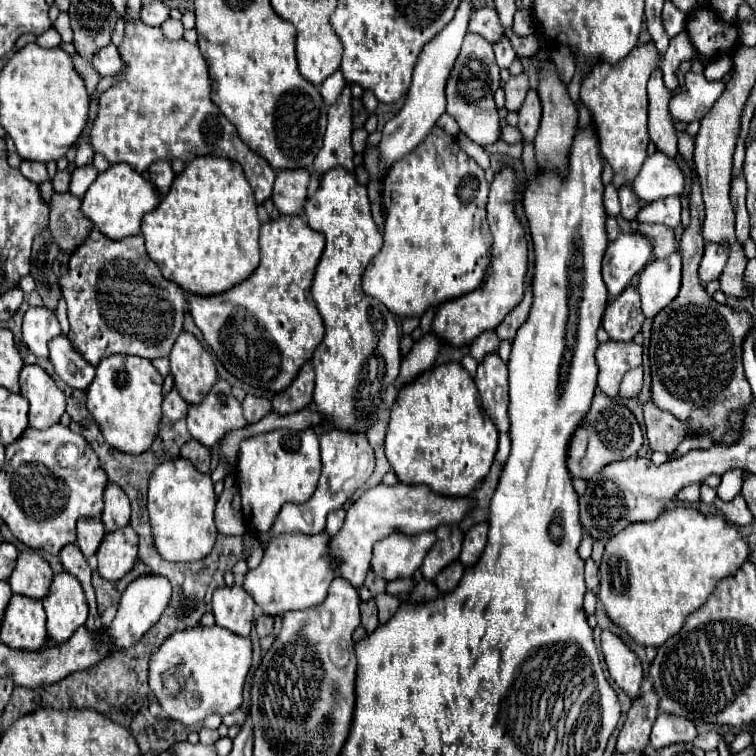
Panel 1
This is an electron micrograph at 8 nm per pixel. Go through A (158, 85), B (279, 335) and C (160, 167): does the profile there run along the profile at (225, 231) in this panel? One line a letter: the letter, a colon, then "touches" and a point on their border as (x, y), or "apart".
A: touches (237, 163)
B: touches (243, 280)
C: touches (170, 187)

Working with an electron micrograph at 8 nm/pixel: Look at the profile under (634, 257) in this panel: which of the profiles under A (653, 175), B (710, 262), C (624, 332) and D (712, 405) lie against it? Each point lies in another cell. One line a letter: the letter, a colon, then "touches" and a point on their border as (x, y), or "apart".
A: apart
B: apart
C: touches (620, 293)
D: apart

